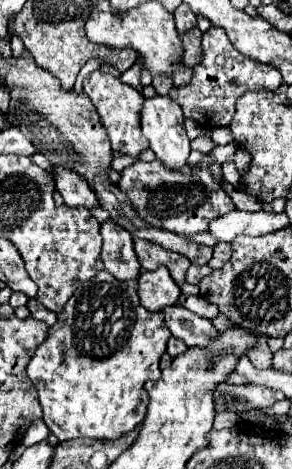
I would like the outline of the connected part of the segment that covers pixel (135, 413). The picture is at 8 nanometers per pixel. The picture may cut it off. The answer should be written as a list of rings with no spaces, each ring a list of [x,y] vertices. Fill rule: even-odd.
[[[105,270],[73,292],[69,302],[57,314],[57,322],[49,328],[47,340],[37,348],[35,356],[27,364],[27,374],[37,388],[39,402],[43,408],[43,420],[57,438],[85,436],[115,440],[131,432],[143,422],[147,414],[145,382],[161,376],[159,360],[167,348],[169,336],[177,336],[187,346],[207,346],[207,342],[211,342],[217,336],[217,330],[209,320],[195,316],[179,304],[167,306],[161,312],[149,312],[139,304],[135,280],[121,282]]]

